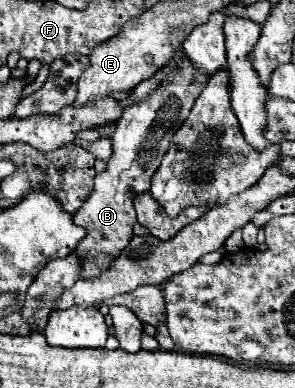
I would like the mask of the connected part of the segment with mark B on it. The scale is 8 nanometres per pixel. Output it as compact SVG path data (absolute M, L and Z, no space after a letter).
M184 57L180 59L180 63L176 63L176 71L170 73L158 89L154 89L146 99L140 99L138 103L124 109L124 115L120 117L120 123L116 123L116 131L112 135L114 153L108 159L106 169L96 175L94 189L84 205L74 213L74 223L86 229L86 237L74 251L82 259L80 279L96 279L96 275L100 275L100 269L108 269L112 265L110 261L118 257L118 251L122 251L130 243L134 235L132 227L136 223L132 203L136 195L150 189L150 179L158 169L160 159L168 151L172 135L188 117L196 97L202 93L208 79L210 75L200 73L192 65L192 61Z

